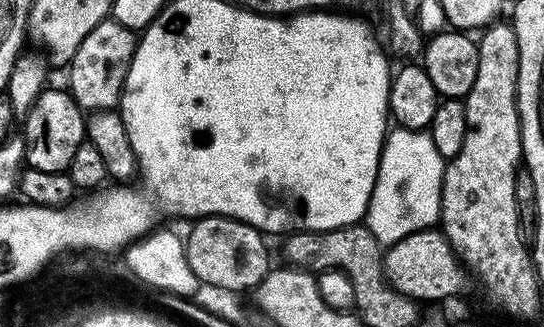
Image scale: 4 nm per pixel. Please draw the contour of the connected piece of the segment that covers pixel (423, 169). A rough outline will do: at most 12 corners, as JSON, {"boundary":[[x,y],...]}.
{"boundary":[[427,130],[383,139],[365,225],[381,244],[417,229],[445,159]]}

